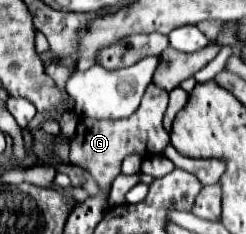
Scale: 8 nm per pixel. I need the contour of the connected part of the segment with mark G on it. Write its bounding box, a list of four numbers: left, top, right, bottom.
[70,84,170,188]

